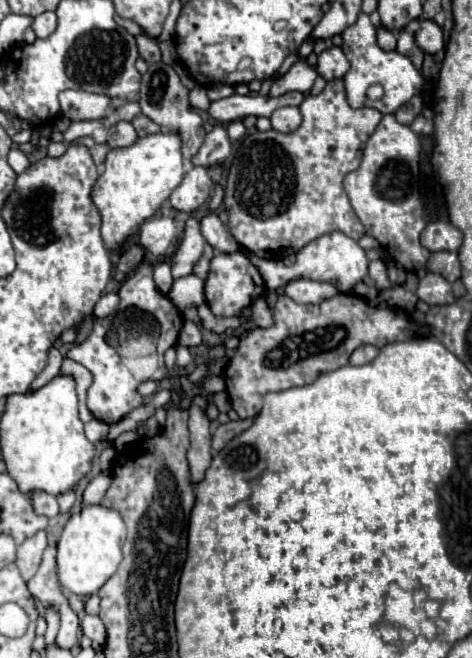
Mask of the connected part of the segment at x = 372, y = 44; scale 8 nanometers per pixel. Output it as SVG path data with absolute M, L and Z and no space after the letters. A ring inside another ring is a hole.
M360 14L356 24L352 24L350 28L342 32L342 40L344 40L342 50L346 58L350 60L350 70L344 76L344 86L346 86L348 104L352 108L370 106L380 110L382 114L392 114L404 102L408 102L412 96L416 96L422 90L424 80L422 80L422 74L414 68L414 64L406 56L398 52L386 52L376 44L376 28L366 14ZM374 84L380 84L384 88L384 96L380 100L370 100L366 96L366 90Z

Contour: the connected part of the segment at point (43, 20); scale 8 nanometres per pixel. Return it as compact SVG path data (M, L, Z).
M54 12L38 14L32 22L32 28L38 38L48 38L48 34L52 34L56 30L56 14Z

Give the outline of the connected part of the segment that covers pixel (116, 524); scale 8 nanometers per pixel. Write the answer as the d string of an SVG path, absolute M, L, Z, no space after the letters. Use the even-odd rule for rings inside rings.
M100 504L82 506L80 512L72 514L58 540L58 578L60 584L78 594L90 596L116 572L122 562L122 544L126 540L126 524L118 510Z

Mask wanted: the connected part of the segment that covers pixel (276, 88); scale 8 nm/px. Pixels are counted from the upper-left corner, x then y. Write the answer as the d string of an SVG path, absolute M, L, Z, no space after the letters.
M298 60L284 76L280 76L272 88L270 88L270 96L282 96L290 90L298 90L298 92L304 92L308 94L314 80L316 80L316 70L312 66L306 64L306 60Z

